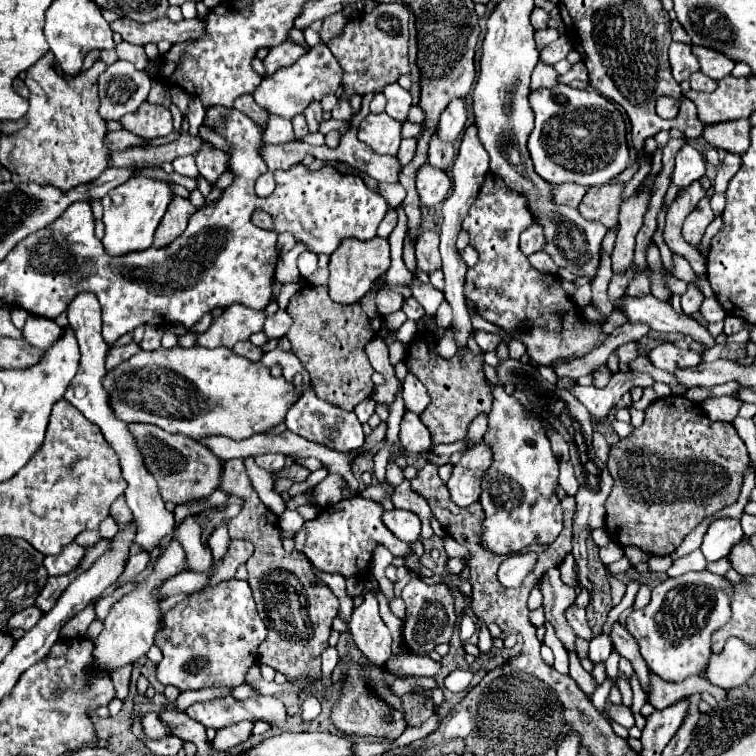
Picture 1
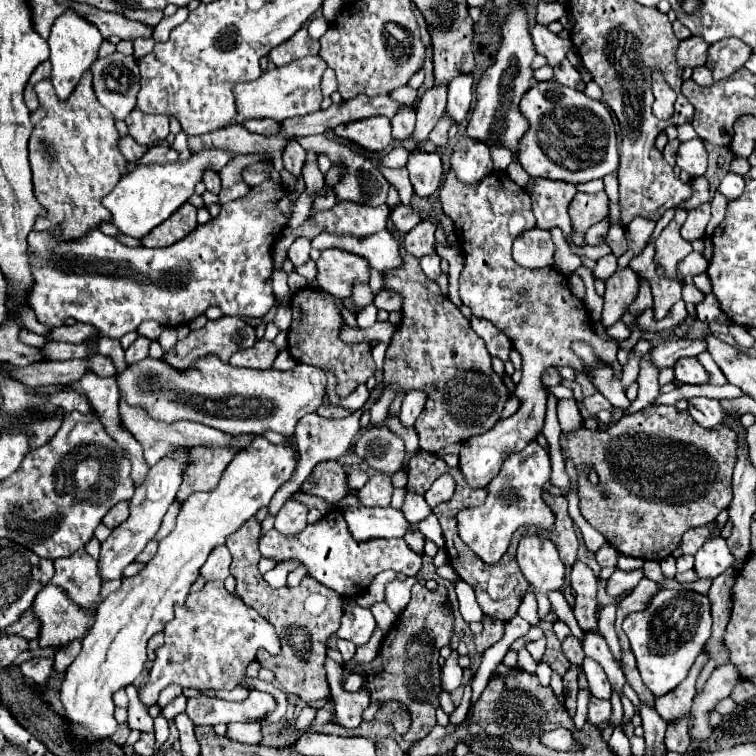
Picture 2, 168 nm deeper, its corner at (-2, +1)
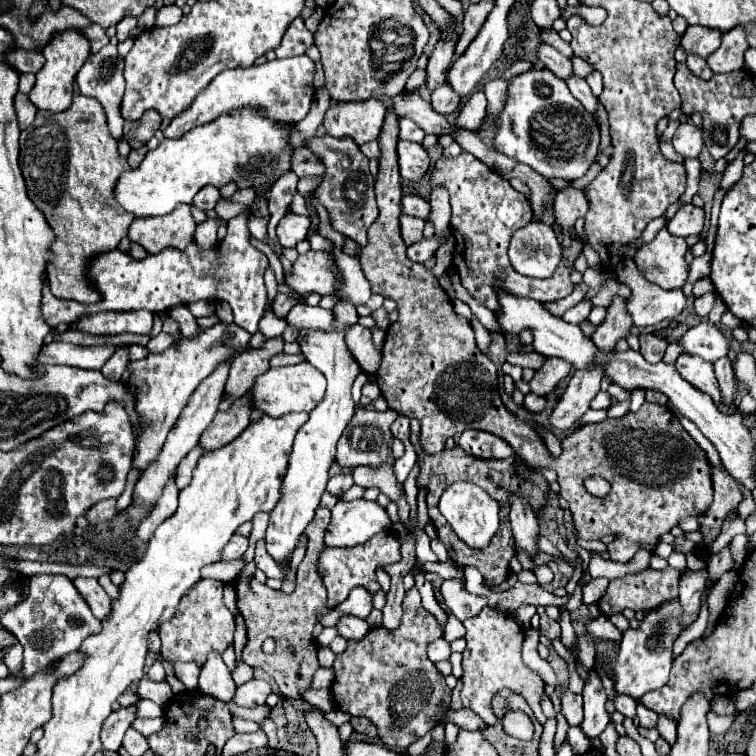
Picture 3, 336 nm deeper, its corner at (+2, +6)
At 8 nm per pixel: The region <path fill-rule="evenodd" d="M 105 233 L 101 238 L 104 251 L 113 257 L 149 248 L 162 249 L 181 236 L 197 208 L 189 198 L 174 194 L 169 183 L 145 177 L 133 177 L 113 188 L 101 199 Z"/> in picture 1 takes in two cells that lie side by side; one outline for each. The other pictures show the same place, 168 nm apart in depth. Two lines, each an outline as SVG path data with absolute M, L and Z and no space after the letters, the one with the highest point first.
M133 177L113 188L101 199L105 233L101 238L104 251L113 257L139 252L153 247L154 235L168 204L174 197L169 183L145 177Z
M174 195L168 204L165 216L157 226L153 248L162 249L176 240L178 236L181 236L182 232L188 227L190 217L196 211L197 208L190 203L189 198Z

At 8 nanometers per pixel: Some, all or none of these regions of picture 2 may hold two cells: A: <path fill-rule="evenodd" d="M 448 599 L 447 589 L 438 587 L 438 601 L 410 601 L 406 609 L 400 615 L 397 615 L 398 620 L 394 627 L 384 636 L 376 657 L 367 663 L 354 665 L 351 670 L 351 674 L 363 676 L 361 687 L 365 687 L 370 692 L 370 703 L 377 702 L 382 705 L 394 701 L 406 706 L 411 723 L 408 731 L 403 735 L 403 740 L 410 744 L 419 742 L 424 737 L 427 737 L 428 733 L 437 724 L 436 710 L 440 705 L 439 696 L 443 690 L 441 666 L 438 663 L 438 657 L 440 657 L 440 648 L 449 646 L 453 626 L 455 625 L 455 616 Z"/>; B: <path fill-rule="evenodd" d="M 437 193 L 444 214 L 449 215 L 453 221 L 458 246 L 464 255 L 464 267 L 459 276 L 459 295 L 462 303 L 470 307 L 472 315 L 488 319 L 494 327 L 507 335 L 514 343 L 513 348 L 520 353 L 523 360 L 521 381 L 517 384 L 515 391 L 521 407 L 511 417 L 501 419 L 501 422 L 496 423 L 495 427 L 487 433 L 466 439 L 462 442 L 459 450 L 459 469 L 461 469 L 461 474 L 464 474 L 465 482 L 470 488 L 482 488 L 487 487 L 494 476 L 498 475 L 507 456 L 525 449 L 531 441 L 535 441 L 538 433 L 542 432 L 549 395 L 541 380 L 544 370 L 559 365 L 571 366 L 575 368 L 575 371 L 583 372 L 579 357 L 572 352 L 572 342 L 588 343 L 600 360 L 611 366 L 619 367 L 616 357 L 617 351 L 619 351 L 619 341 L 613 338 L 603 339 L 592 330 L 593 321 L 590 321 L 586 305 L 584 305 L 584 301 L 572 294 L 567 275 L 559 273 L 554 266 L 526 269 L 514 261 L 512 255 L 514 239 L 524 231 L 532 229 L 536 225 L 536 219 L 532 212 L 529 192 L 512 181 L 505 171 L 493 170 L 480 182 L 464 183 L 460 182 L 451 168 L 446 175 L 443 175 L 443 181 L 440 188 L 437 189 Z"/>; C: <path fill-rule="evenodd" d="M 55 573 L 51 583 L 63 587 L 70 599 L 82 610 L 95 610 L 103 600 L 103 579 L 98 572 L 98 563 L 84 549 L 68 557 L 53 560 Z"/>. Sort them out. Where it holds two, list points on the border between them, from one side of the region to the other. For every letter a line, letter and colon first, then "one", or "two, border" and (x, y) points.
A: one
B: one
C: one

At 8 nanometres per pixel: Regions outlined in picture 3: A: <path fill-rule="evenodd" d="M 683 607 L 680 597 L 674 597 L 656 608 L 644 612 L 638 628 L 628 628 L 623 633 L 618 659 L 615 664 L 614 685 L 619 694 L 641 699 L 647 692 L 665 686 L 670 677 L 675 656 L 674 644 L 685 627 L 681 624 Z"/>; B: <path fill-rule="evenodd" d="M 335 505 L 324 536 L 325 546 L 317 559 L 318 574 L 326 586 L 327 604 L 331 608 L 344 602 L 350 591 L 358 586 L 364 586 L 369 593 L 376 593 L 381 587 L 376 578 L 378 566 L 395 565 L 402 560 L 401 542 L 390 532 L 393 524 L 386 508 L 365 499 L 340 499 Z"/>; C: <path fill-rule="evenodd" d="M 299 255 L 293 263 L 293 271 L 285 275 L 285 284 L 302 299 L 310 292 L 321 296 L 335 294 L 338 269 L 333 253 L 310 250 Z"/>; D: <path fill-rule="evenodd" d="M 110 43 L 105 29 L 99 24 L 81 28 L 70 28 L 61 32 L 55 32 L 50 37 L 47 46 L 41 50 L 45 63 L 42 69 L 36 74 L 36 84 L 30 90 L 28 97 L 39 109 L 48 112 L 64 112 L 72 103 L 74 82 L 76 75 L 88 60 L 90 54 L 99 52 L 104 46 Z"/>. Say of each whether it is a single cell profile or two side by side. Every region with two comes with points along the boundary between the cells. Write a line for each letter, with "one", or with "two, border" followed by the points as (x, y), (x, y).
A: one
B: two, border (389, 531), (385, 530), (375, 533), (363, 543), (353, 546), (325, 545)
C: one
D: two, border (81, 30), (81, 33), (88, 40), (91, 53)

